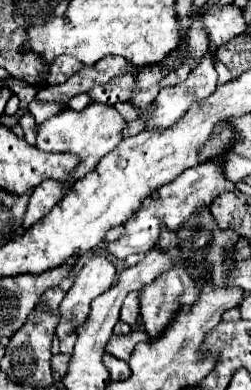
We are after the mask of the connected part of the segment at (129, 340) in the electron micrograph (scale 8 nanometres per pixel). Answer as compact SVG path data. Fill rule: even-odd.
M132 331L130 335L112 335L110 341L106 343L106 353L114 355L116 359L122 359L122 361L128 361L134 347L140 343L140 341L150 341L148 333L144 331Z

